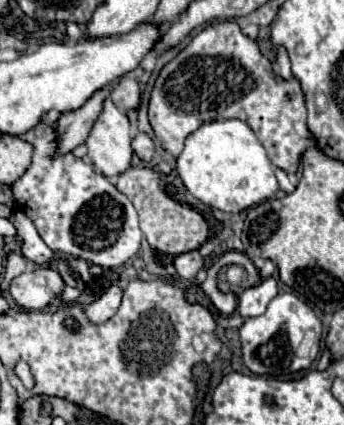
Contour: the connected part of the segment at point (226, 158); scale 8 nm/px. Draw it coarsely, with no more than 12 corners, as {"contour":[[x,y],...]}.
{"contour":[[241,120],[191,132],[177,172],[195,198],[241,212],[279,190]]}

